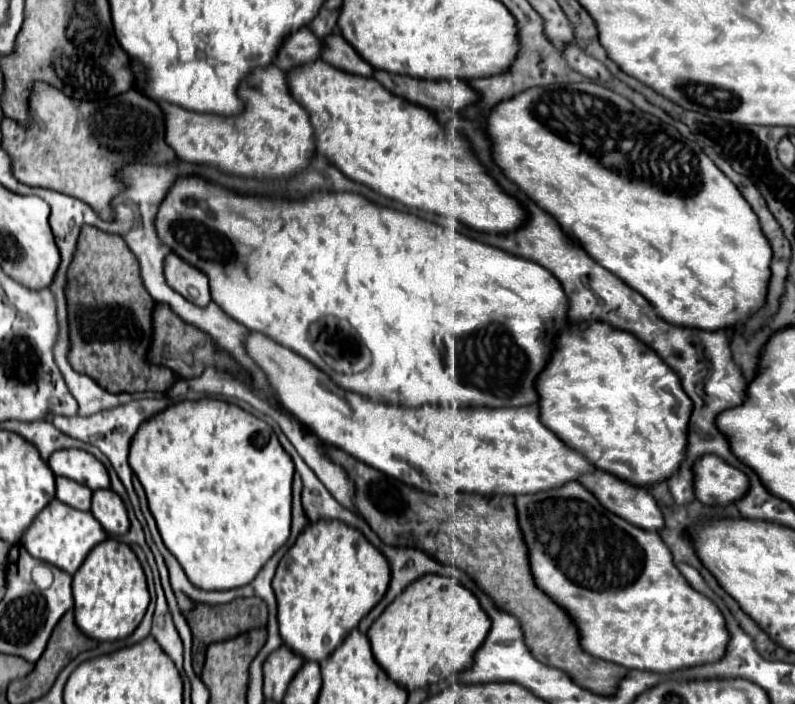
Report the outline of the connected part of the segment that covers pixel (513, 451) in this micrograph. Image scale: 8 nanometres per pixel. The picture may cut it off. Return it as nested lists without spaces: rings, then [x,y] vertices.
[[[258,332],[246,334],[246,352],[254,364],[264,372],[266,380],[274,388],[280,404],[284,404],[298,420],[312,428],[314,434],[342,450],[350,456],[384,470],[384,474],[398,478],[414,488],[430,494],[450,496],[454,492],[478,492],[478,494],[532,494],[542,490],[552,490],[568,480],[578,480],[578,476],[594,470],[594,466],[574,448],[564,444],[552,430],[548,430],[538,418],[538,404],[518,406],[518,408],[484,408],[484,406],[440,406],[424,404],[418,408],[406,408],[396,404],[386,404],[372,400],[368,396],[344,390],[330,382],[330,376],[320,368],[312,366],[300,354],[274,342]]]

